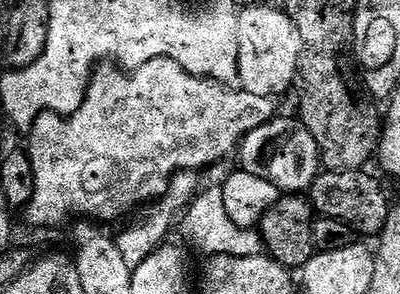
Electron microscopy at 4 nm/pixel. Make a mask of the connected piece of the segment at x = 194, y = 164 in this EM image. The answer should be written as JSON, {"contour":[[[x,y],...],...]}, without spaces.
{"contour":[[[165,56],[151,59],[150,62],[144,63],[131,72],[110,62],[103,63],[95,69],[90,78],[85,100],[80,104],[76,112],[71,113],[69,116],[59,112],[44,112],[37,116],[30,131],[27,133],[28,145],[26,145],[26,151],[34,170],[34,192],[26,209],[27,215],[37,216],[42,227],[52,228],[55,224],[66,223],[71,216],[80,216],[76,218],[101,216],[104,220],[112,220],[115,216],[120,216],[123,212],[130,211],[135,204],[145,203],[144,205],[147,205],[168,191],[168,185],[171,184],[173,176],[185,172],[201,171],[200,168],[210,166],[224,159],[231,152],[233,155],[233,152],[239,147],[240,141],[244,139],[244,136],[250,130],[264,128],[269,121],[279,115],[280,102],[281,99],[277,96],[258,96],[257,94],[250,94],[249,91],[241,88],[226,87],[216,80],[190,75],[184,67],[179,66],[178,62],[174,62],[173,59],[168,59]]]}

